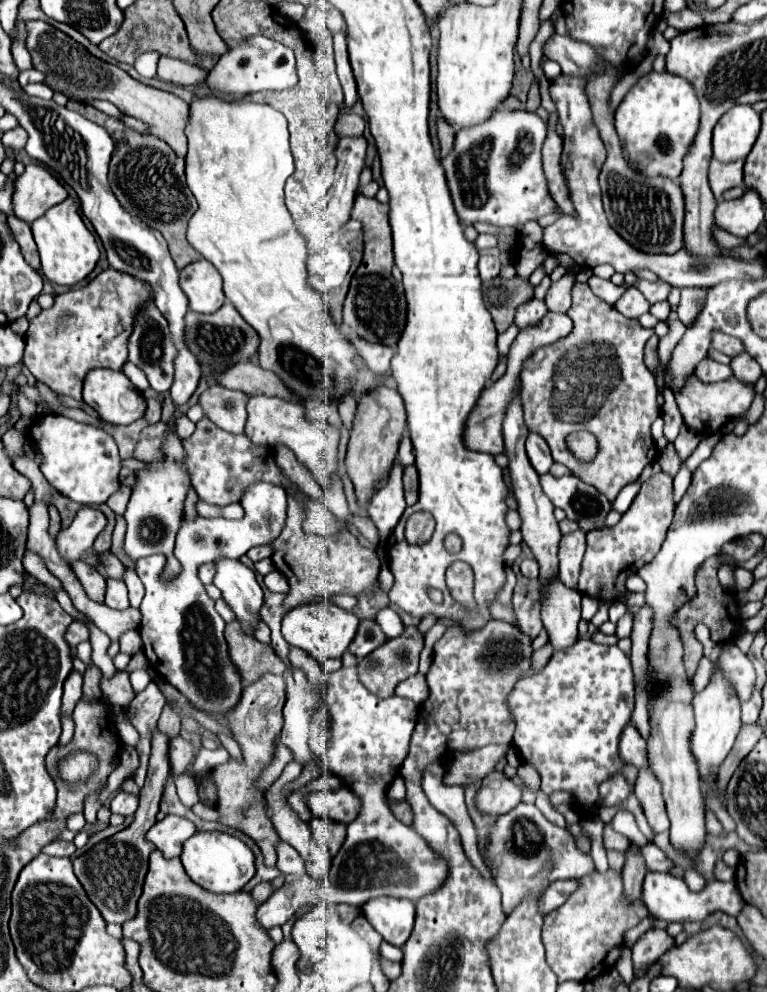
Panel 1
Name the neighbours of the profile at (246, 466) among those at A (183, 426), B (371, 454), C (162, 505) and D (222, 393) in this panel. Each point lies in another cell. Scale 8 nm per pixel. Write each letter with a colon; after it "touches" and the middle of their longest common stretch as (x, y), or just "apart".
A: touches (191, 434)
B: apart
C: touches (183, 462)
D: touches (222, 427)

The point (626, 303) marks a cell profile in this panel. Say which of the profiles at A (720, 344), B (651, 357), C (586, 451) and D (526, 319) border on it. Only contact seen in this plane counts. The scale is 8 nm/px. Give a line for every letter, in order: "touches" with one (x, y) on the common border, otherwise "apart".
A: apart
B: apart
C: apart
D: apart

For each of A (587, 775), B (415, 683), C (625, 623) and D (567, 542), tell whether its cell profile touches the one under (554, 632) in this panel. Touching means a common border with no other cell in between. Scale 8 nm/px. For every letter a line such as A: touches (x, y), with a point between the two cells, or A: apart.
A: touches (567, 648)
B: apart
C: apart
D: touches (566, 586)

